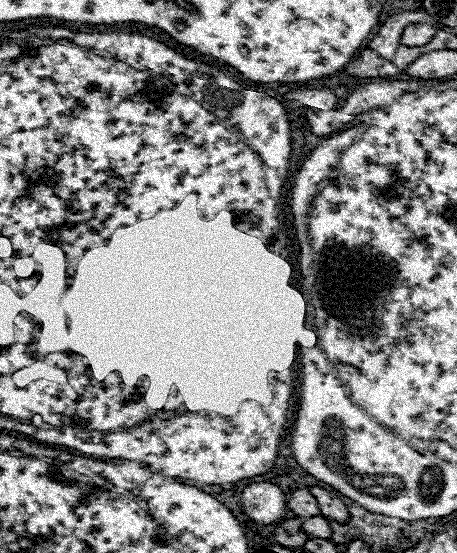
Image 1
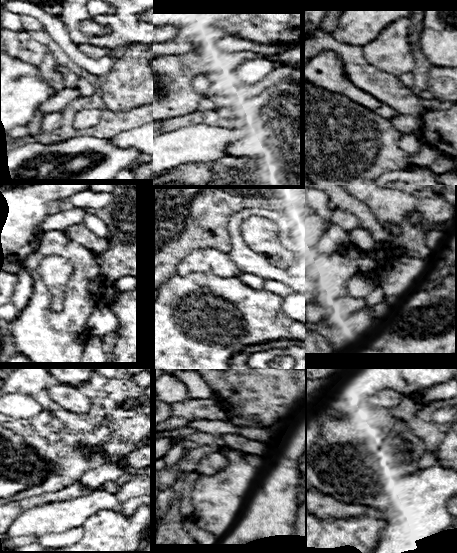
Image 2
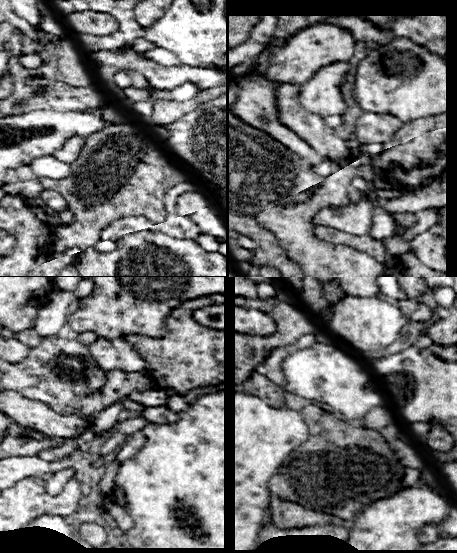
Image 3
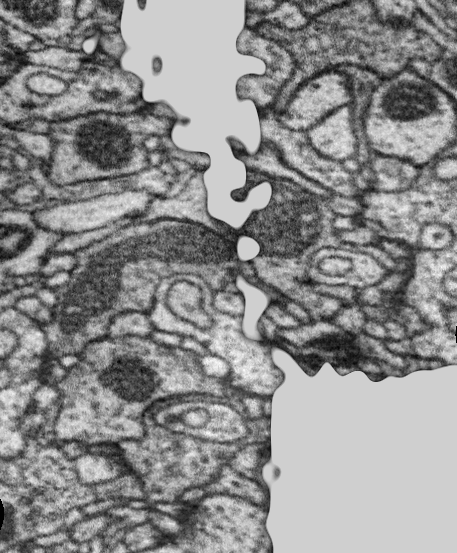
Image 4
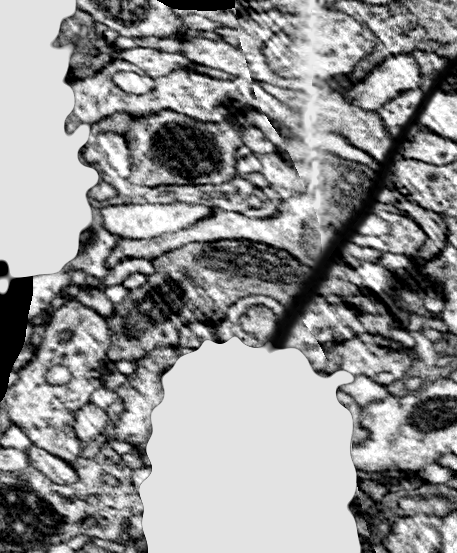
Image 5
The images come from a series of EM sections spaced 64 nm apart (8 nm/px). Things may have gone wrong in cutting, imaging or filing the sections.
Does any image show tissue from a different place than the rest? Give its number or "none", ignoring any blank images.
1

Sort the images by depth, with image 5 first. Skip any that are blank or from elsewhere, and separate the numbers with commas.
5, 4, 2, 3

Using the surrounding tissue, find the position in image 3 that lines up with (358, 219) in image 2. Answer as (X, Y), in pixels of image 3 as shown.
(284, 270)

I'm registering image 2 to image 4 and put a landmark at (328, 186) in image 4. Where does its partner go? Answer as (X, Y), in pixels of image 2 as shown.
(382, 103)

